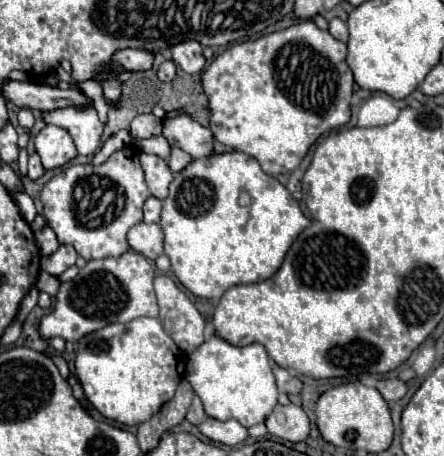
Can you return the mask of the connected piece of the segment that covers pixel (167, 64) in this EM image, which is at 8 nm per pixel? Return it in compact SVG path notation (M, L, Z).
M163 61L157 69L157 77L161 81L173 81L175 79L175 63L173 61Z

